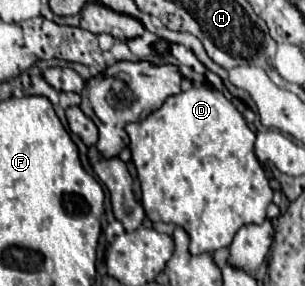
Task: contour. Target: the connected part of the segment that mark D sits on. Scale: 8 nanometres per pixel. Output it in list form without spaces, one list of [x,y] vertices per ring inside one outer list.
[[[191,87],[179,95],[171,95],[161,109],[137,123],[127,123],[125,131],[131,139],[131,155],[137,167],[137,175],[143,189],[143,209],[147,217],[157,223],[175,223],[183,227],[191,239],[189,253],[215,253],[217,249],[229,247],[239,227],[249,223],[263,223],[265,209],[271,203],[273,191],[265,177],[261,163],[253,153],[255,133],[247,127],[243,115],[233,107],[231,101],[217,89]]]

